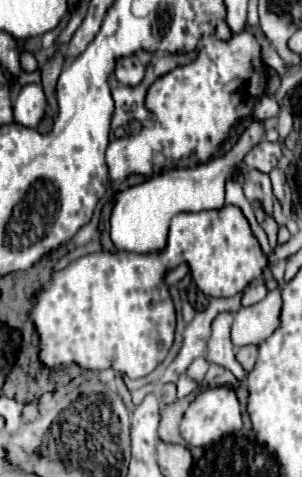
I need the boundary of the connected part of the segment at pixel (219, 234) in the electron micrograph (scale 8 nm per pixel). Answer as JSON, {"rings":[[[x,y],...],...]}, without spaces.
{"rings":[[[224,205],[214,211],[200,213],[178,213],[170,223],[168,243],[164,249],[152,253],[128,253],[128,251],[98,251],[72,261],[62,271],[54,271],[50,281],[36,293],[30,321],[38,331],[38,359],[42,367],[58,369],[70,363],[82,369],[102,371],[114,369],[130,379],[150,375],[168,355],[174,343],[176,331],[176,309],[172,295],[166,285],[166,275],[180,263],[187,263],[192,282],[204,295],[232,297],[242,293],[256,279],[264,279],[266,255],[260,251],[246,217],[234,205]]]}

